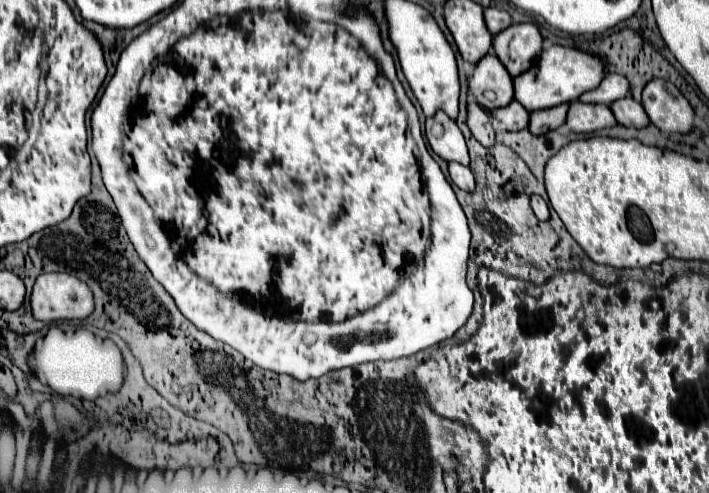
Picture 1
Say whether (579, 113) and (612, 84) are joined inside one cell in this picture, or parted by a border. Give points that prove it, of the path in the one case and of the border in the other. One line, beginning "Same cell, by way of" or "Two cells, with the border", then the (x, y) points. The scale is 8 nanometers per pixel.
Two cells, with the border (579, 100), (585, 103), (604, 103), (605, 105), (611, 106)

